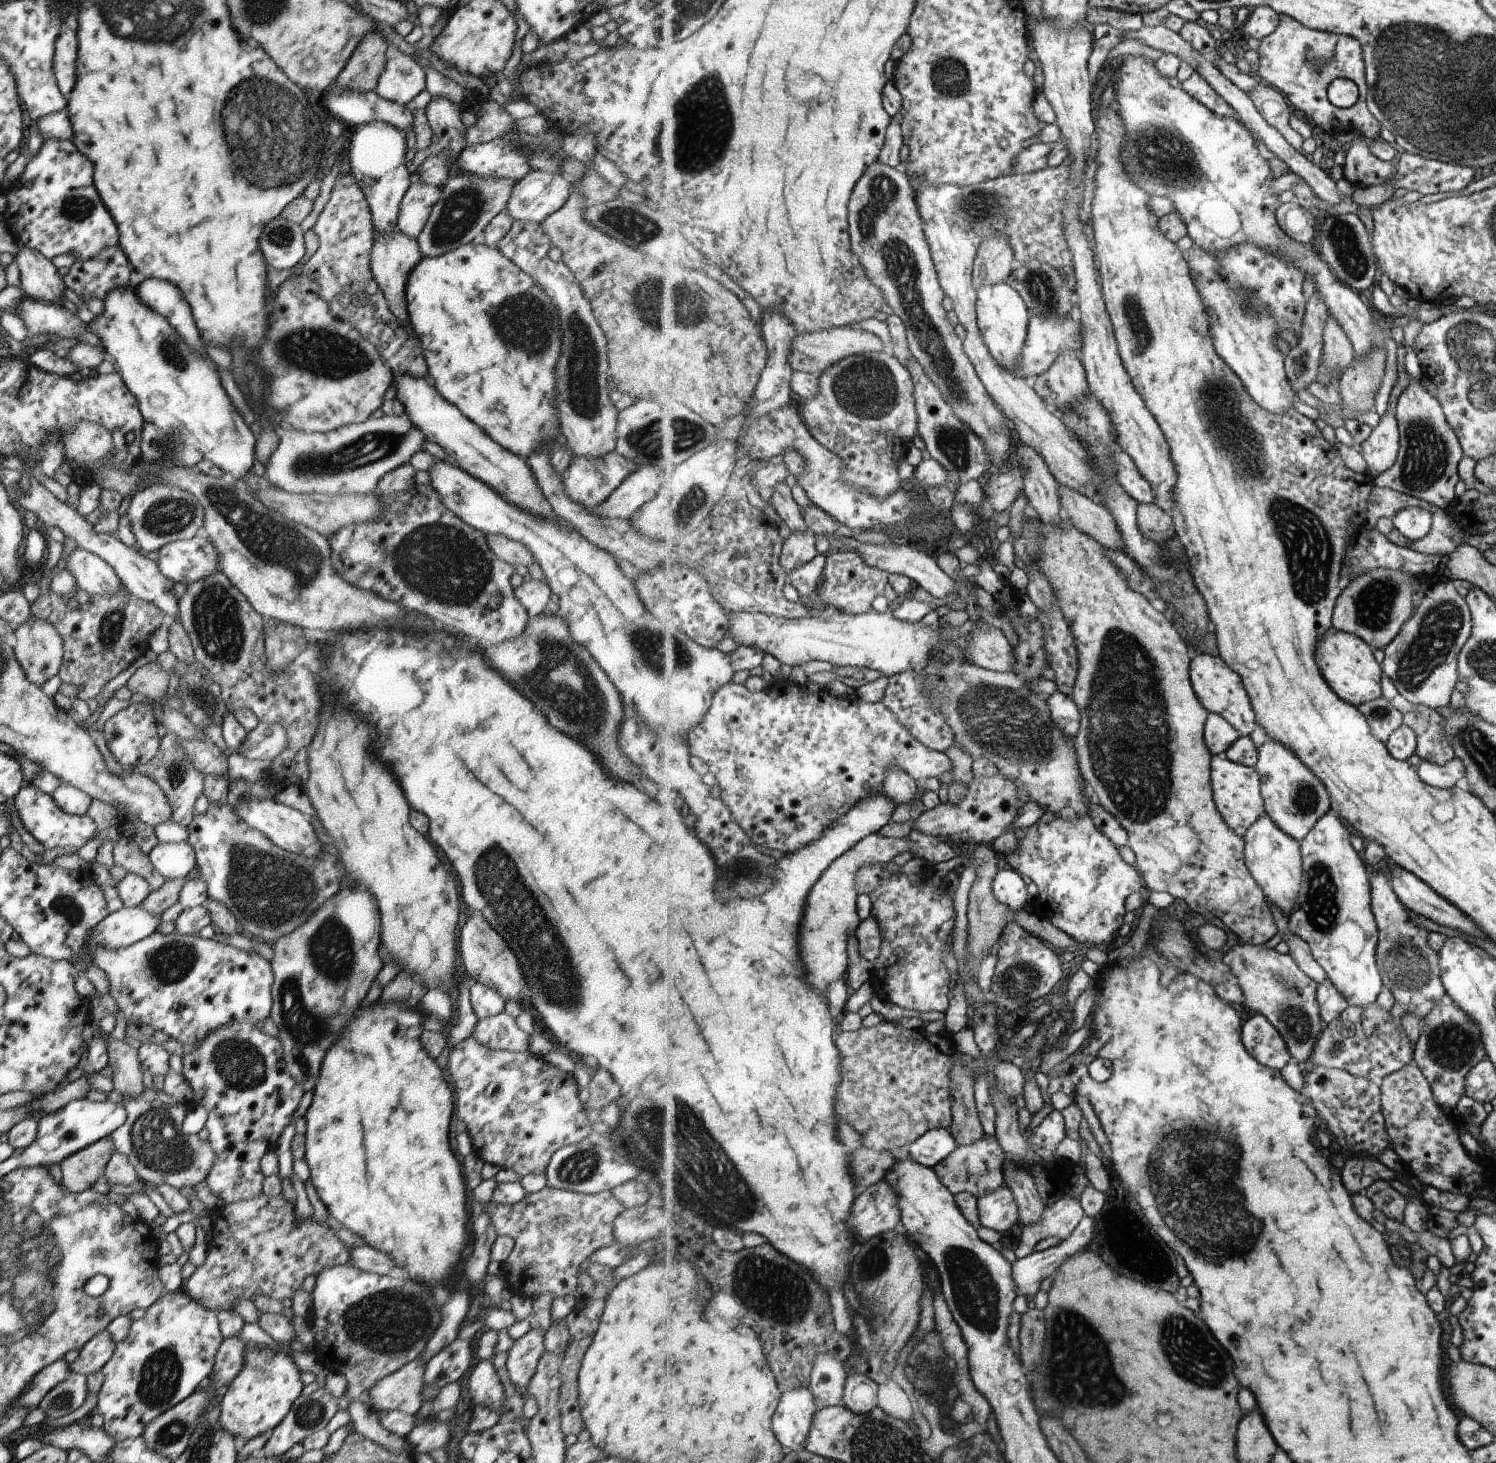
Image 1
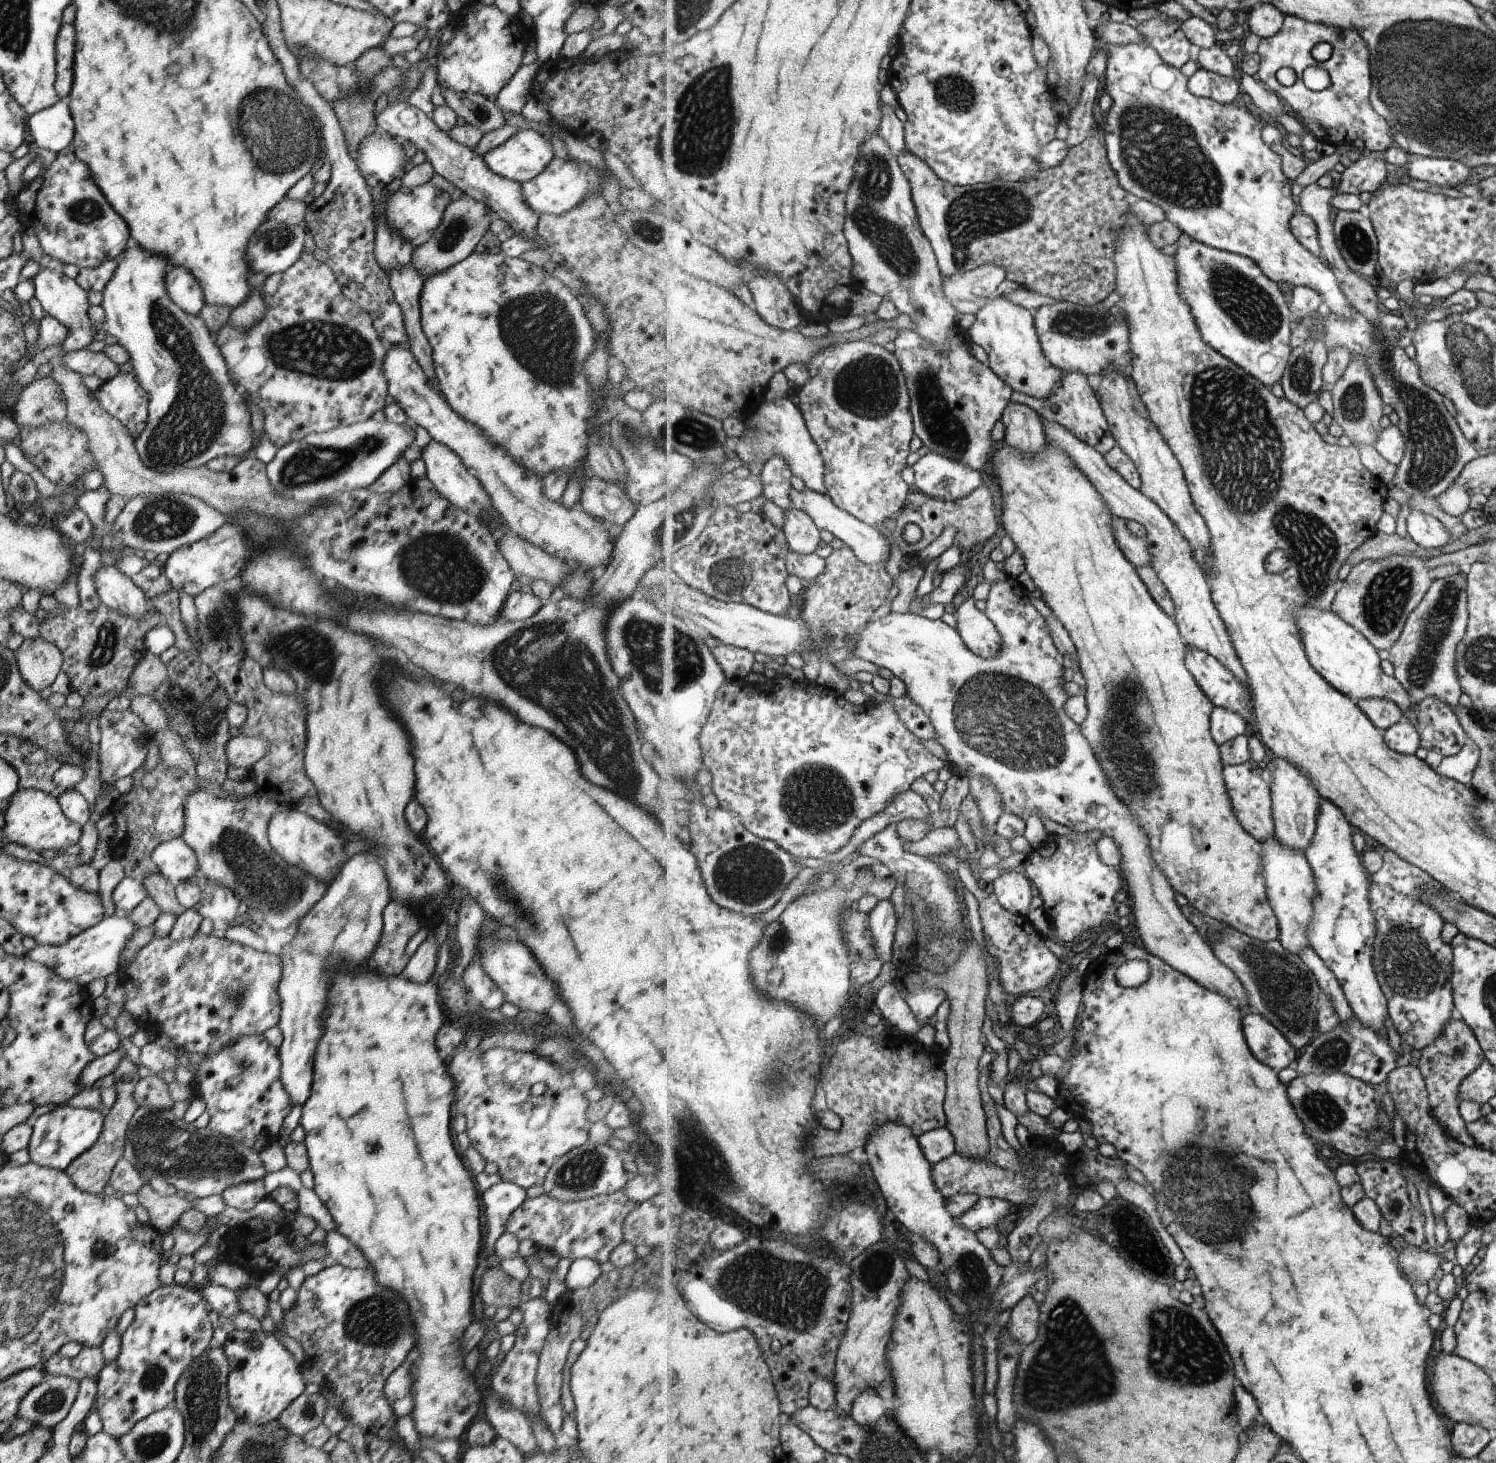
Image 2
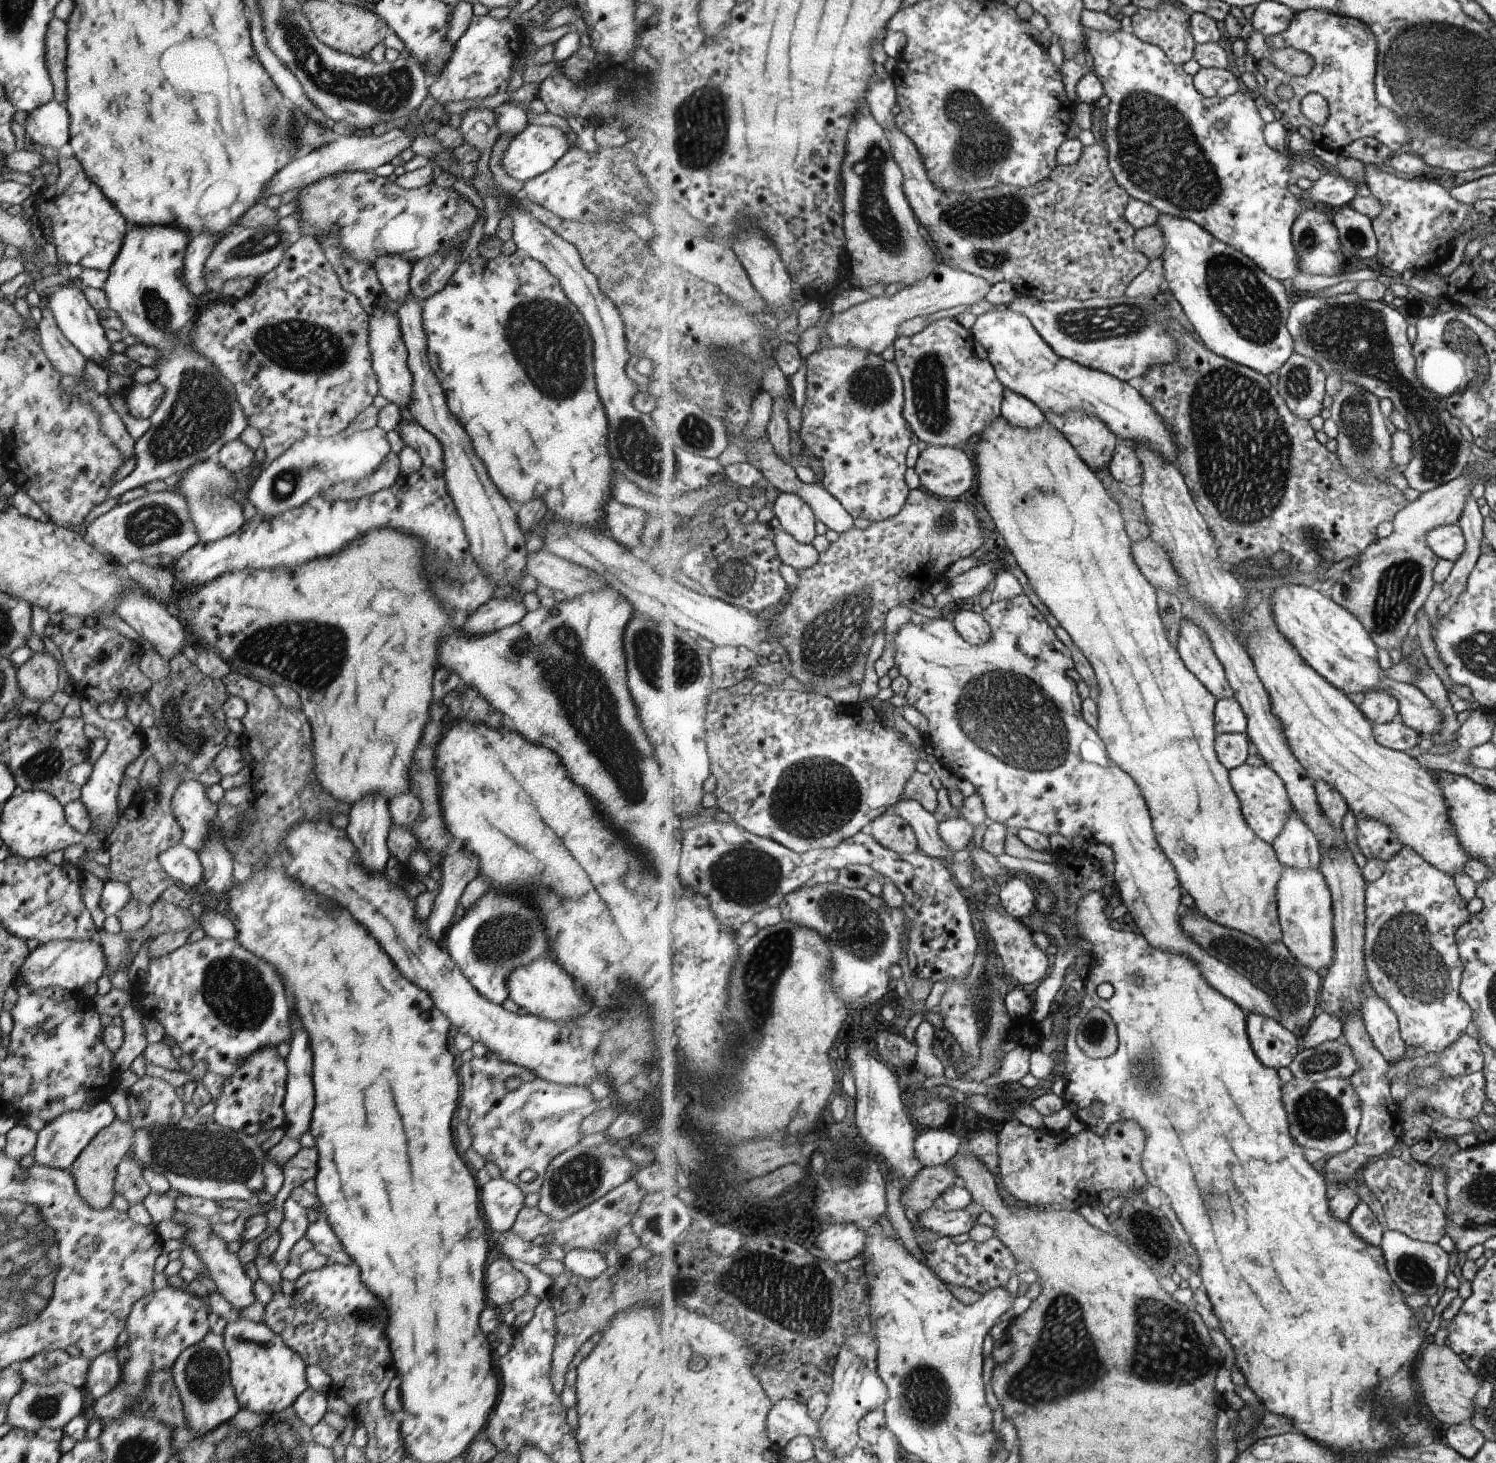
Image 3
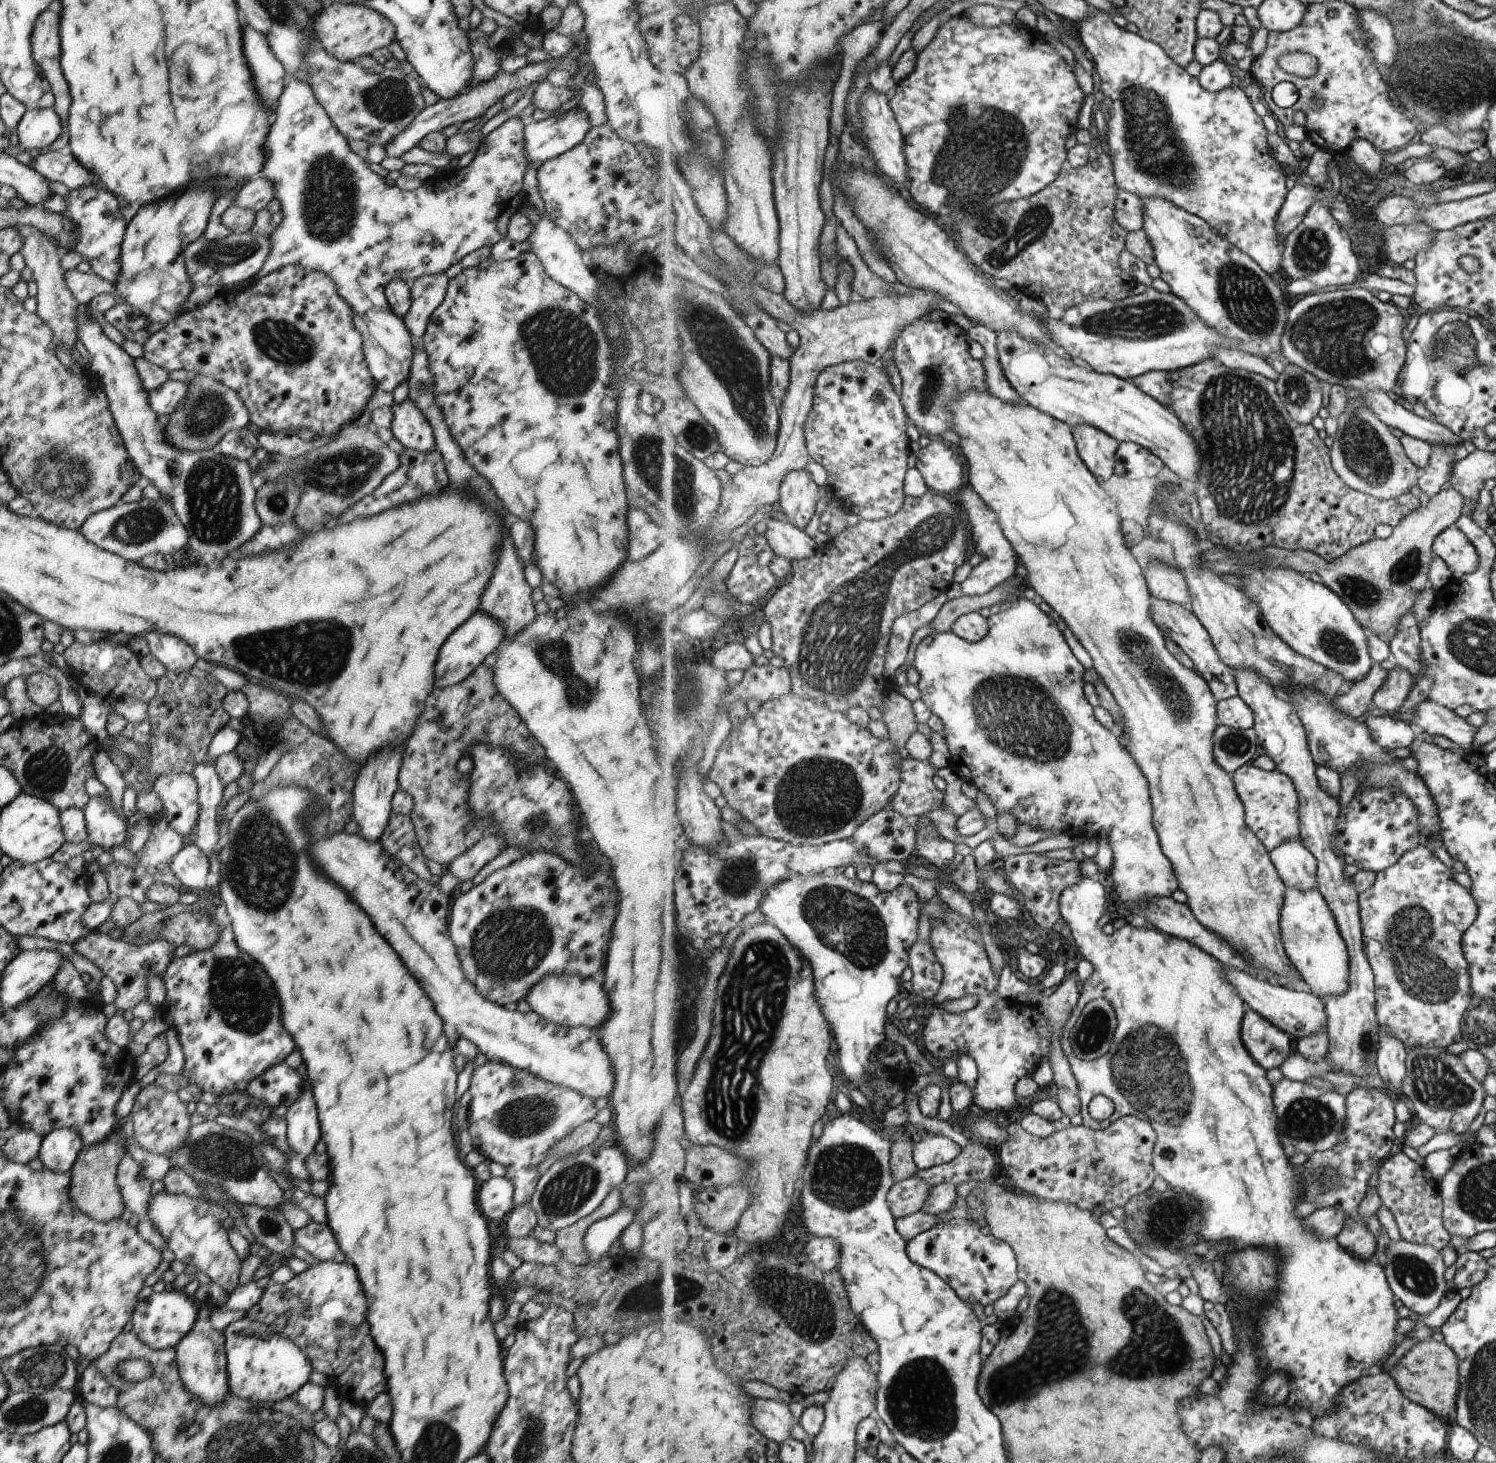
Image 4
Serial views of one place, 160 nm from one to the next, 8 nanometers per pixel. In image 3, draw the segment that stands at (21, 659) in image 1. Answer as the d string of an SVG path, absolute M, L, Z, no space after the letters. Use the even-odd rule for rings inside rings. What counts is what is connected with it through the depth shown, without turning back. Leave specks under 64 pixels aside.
M47 652L33 655L15 671L21 696L45 703L57 690L57 662Z

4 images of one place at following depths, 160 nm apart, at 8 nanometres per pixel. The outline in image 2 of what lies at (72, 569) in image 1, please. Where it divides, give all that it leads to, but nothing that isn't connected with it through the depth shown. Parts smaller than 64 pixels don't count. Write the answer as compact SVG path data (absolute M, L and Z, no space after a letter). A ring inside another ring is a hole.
M100 566L94 578L100 604L138 621L151 608L144 592L113 566Z

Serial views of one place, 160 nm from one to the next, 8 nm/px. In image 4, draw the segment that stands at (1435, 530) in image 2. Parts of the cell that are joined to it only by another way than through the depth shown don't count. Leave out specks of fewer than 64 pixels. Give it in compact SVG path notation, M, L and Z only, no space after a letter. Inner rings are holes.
M1455 525L1450 526L1435 539L1434 554L1443 558L1452 568L1455 580L1460 579L1464 574L1475 572L1480 565L1480 554L1477 547L1471 542L1466 533Z

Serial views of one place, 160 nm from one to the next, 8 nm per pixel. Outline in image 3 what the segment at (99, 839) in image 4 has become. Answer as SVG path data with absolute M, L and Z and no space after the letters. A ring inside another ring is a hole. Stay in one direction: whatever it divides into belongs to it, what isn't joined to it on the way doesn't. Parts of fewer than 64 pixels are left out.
M86 702L82 708L83 719L90 723L101 732L108 740L106 747L100 757L92 764L92 771L87 782L80 787L79 800L85 806L92 829L102 831L107 837L112 828L115 828L120 817L118 812L118 790L125 767L141 753L144 748L142 730L133 726L126 718L121 720L107 720L101 718L93 703Z

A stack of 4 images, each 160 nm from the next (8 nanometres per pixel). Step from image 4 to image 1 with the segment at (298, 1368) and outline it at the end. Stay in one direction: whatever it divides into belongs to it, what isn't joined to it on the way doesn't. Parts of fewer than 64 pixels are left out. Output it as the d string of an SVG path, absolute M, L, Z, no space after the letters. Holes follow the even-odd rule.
M245 1343L241 1368L221 1394L220 1427L233 1438L241 1436L245 1440L276 1427L293 1401L302 1394L304 1386L299 1381L299 1374L287 1353L273 1352L267 1347L259 1349L253 1343Z

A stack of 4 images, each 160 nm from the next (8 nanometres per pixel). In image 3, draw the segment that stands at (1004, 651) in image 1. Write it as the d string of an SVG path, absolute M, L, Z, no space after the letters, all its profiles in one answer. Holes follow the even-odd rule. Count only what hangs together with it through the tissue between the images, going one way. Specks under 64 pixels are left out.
M973 610L957 611L952 615L953 623L961 636L972 645L986 645L992 639L992 628L983 613Z

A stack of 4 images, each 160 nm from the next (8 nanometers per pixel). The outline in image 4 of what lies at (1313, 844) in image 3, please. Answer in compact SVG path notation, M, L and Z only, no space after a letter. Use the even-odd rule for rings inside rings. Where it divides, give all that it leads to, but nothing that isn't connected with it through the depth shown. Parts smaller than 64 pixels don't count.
M1301 837L1283 842L1270 854L1286 885L1302 890L1318 888L1319 864Z

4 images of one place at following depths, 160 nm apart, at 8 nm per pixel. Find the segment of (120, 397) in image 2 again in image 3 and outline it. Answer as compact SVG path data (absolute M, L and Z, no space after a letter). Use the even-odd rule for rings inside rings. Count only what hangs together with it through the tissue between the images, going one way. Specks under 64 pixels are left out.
M157 381L144 385L135 383L123 396L124 405L133 418L149 418L159 406L163 395L164 386Z

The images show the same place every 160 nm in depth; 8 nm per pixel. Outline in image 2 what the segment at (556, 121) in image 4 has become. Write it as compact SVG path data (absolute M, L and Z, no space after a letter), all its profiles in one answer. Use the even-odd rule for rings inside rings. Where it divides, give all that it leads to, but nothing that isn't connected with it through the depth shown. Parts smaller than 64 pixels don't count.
M530 128L518 130L483 155L482 161L495 174L522 183L537 176L553 158L550 140Z

